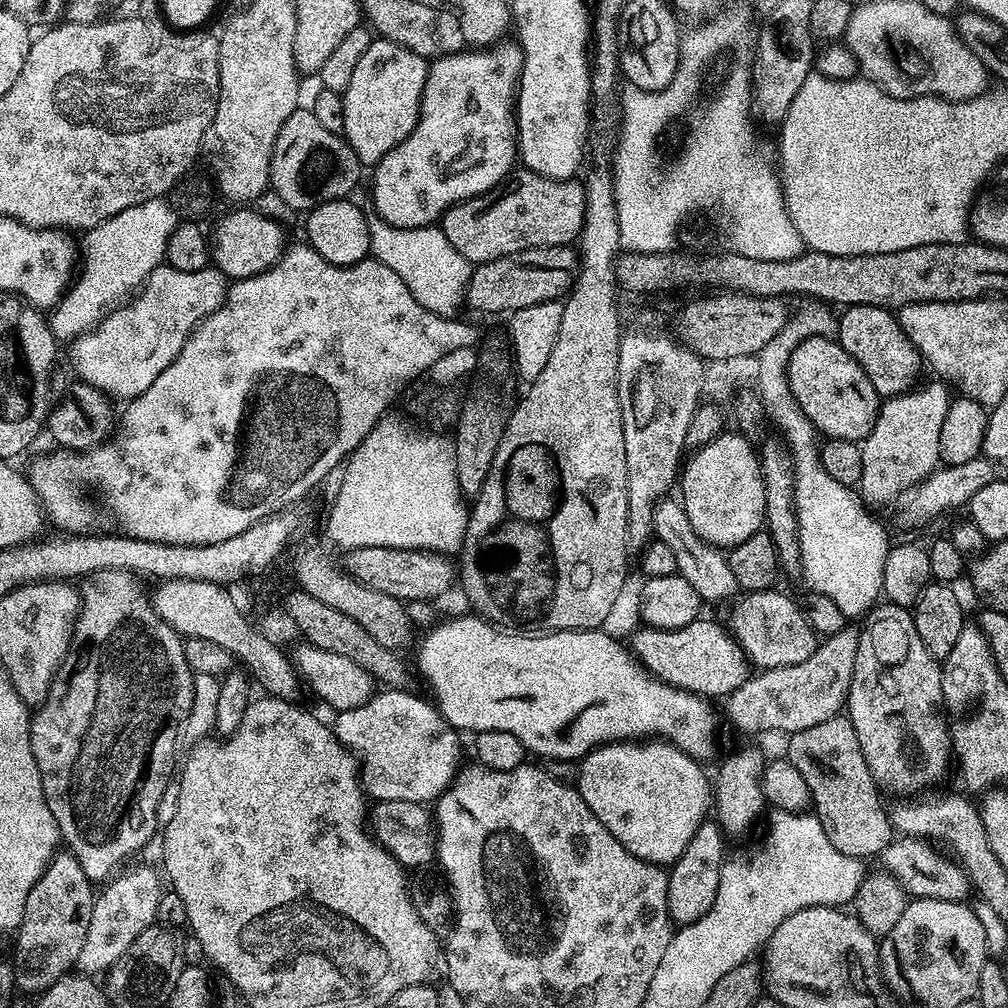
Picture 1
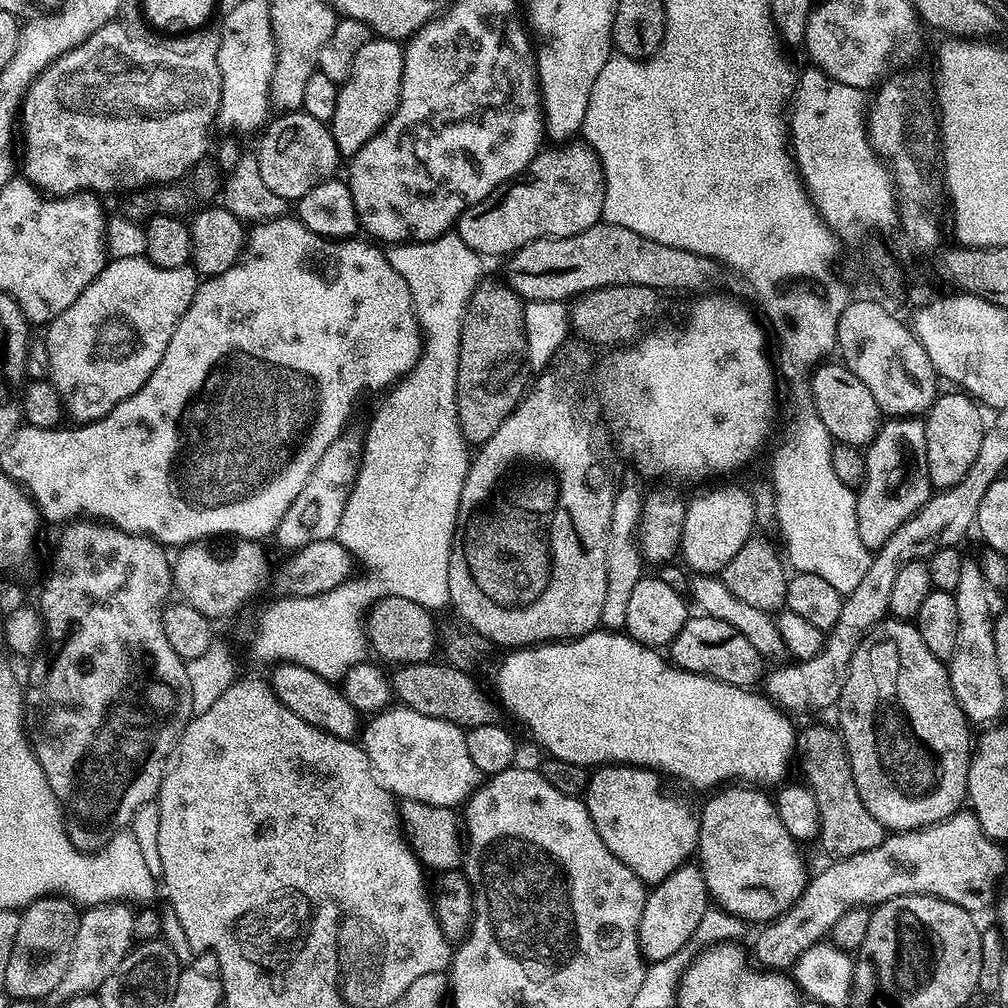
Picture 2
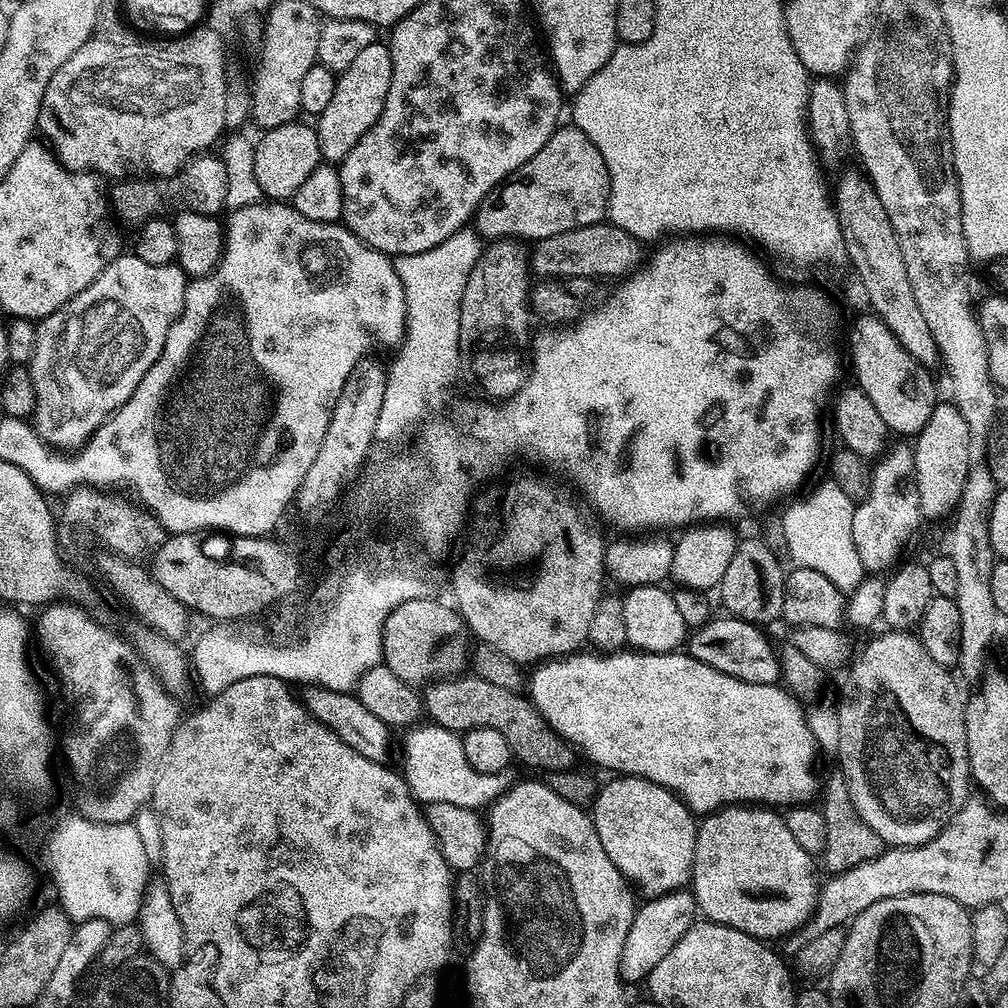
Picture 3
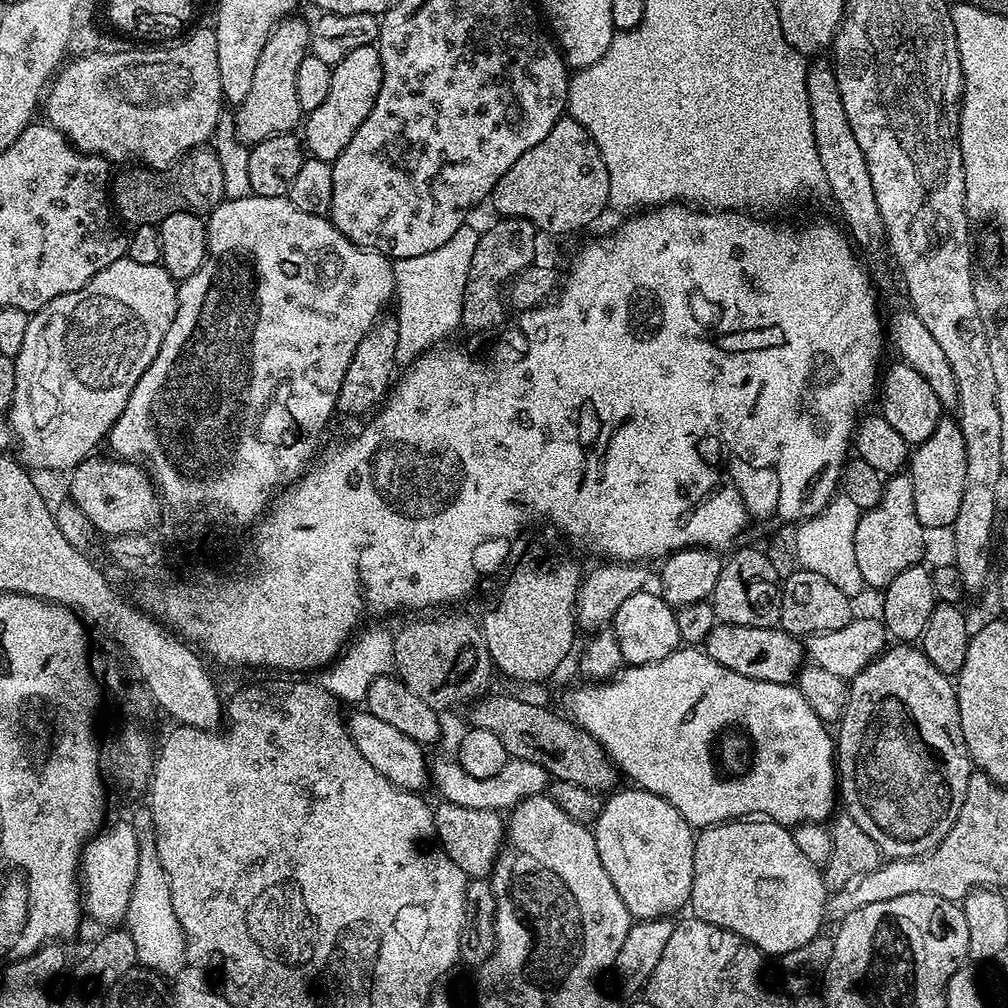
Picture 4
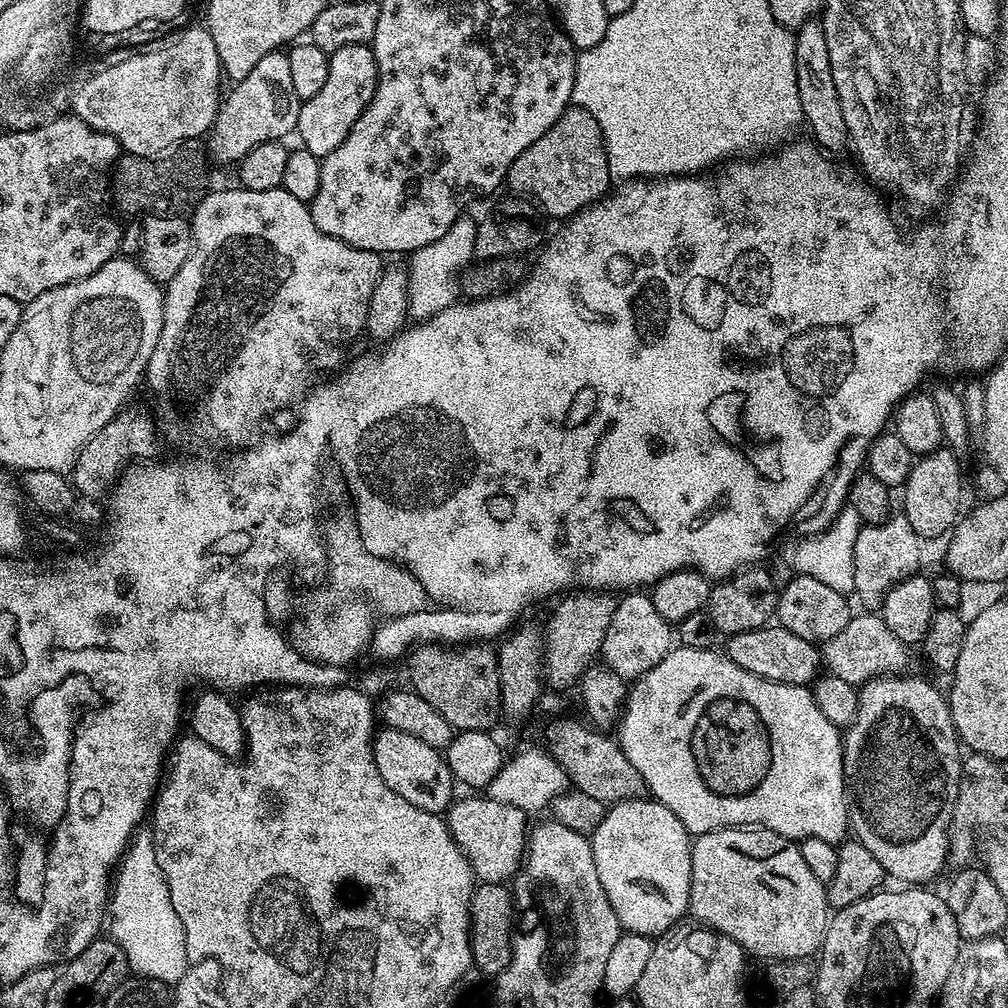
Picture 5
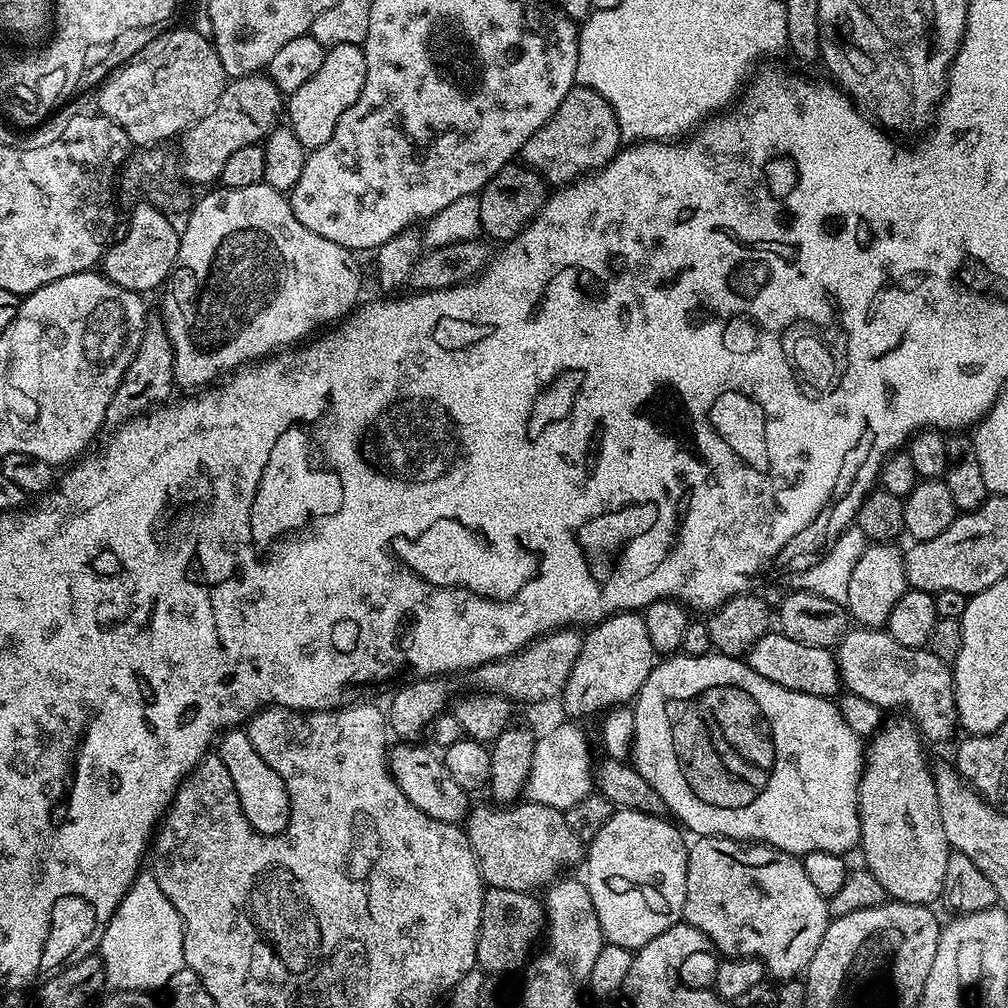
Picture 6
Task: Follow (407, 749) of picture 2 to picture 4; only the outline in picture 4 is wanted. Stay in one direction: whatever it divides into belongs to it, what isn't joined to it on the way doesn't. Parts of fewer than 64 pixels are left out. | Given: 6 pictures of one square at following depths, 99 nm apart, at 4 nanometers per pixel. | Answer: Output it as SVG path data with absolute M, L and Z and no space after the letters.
M454 759L440 760L431 765L430 780L436 788L441 792L443 799L449 804L457 804L458 806L470 806L474 810L511 810L517 804L521 804L526 798L531 796L539 796L549 787L550 777L548 771L542 766L538 766L538 762L530 762L529 760L508 759L506 766L502 766L502 770L498 770L498 774L494 774L494 778L470 778L470 774L466 774L466 770L462 770L462 766Z

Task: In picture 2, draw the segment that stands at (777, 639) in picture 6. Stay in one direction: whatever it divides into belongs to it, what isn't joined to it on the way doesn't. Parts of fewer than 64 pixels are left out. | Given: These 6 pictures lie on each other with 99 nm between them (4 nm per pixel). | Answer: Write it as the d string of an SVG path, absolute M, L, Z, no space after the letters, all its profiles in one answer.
M703 614L693 615L684 623L682 630L678 630L678 634L673 638L670 651L672 651L671 663L676 667L685 668L688 672L697 672L739 688L751 689L759 680L761 683L766 672L765 658L760 656L749 639L744 638L729 623Z

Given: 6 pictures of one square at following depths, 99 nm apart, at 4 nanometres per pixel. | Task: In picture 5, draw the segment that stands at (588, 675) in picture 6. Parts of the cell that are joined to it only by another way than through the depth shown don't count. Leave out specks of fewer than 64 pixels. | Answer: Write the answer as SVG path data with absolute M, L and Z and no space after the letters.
M632 590L625 596L628 597L617 603L613 617L610 618L599 655L603 663L607 664L610 670L614 670L614 674L621 676L625 682L632 682L658 666L658 662L662 662L662 658L666 658L666 654L672 651L674 628L668 620L662 618L662 614L658 614L658 610L654 610L651 595Z

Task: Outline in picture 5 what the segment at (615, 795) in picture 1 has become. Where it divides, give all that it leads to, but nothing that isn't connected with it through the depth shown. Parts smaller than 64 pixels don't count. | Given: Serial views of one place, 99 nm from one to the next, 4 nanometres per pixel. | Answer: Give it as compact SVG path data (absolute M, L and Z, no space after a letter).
M651 798L624 800L611 805L590 839L594 866L598 868L598 882L602 882L602 890L606 890L606 898L610 898L610 906L614 908L614 914L618 914L618 922L625 933L659 938L685 919L689 911L692 881L693 837L686 826L682 826L682 822L678 822L678 818L666 810L666 806Z

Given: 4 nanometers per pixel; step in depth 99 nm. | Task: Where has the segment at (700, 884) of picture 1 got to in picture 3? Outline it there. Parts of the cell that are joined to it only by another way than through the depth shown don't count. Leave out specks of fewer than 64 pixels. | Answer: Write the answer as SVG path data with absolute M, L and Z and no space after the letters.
M676 889L666 895L651 897L644 903L637 909L631 922L630 933L627 934L620 959L621 979L628 984L638 981L641 983L647 979L659 962L662 962L682 937L688 933L698 916L696 897L692 895L691 891L685 889Z

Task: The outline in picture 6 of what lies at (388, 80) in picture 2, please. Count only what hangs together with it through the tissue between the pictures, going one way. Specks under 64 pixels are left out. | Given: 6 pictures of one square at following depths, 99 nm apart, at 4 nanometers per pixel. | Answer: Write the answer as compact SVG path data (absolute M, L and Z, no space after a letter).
M343 44L327 49L324 61L318 74L310 78L303 86L298 86L286 100L286 124L302 142L306 150L326 146L334 134L334 126L338 126L338 118L358 102L358 94L362 94L362 86L366 86L366 58L363 47L359 44Z

